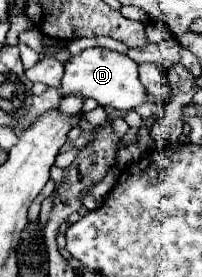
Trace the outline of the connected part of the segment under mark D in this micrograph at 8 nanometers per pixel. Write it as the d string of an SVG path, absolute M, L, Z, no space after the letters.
M87 48L77 56L71 56L65 64L65 74L61 82L63 94L81 92L85 98L97 100L101 106L111 106L115 110L135 110L149 100L145 86L139 82L137 64L125 54L107 50L107 48Z

